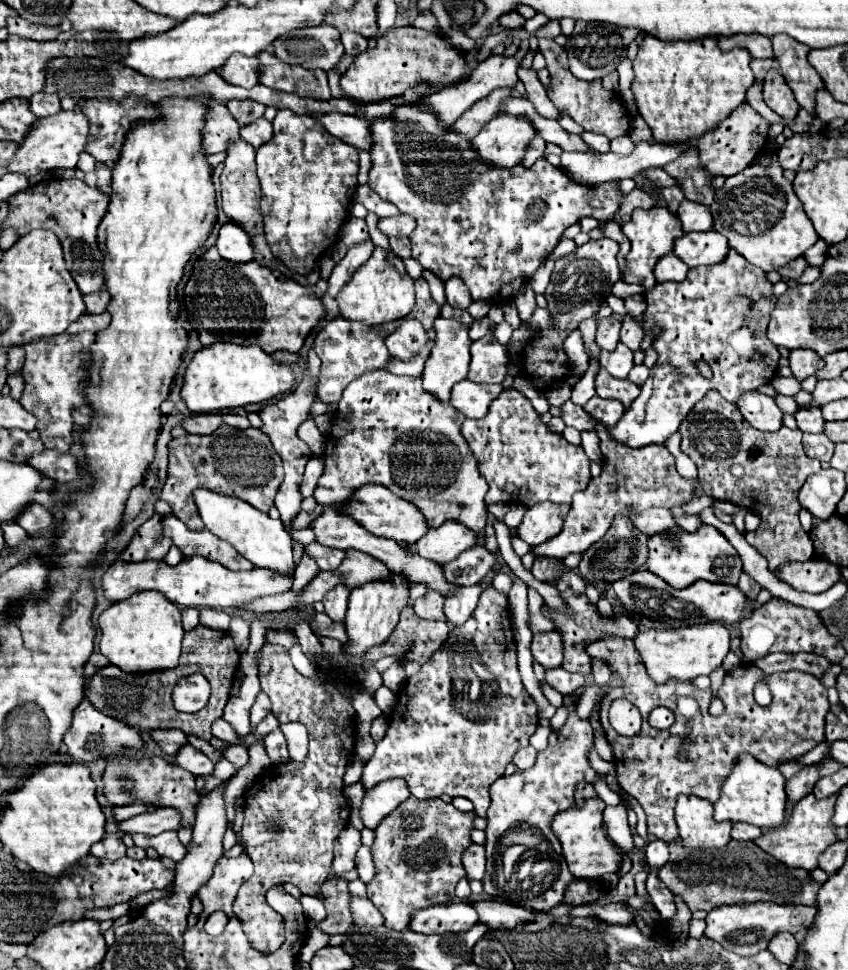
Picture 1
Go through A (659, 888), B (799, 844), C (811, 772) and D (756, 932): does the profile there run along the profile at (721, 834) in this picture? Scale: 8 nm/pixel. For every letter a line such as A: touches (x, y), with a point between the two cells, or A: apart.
A: apart
B: apart
C: apart
D: apart

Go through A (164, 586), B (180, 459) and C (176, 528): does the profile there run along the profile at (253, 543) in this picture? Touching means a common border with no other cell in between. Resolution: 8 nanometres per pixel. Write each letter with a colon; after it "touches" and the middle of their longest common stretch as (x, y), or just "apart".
A: touches (273, 570)
B: touches (225, 495)
C: touches (231, 545)

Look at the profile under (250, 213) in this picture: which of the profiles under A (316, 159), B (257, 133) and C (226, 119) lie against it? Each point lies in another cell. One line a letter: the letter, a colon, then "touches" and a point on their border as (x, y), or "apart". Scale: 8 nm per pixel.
A: touches (259, 190)
B: touches (247, 142)
C: touches (230, 143)

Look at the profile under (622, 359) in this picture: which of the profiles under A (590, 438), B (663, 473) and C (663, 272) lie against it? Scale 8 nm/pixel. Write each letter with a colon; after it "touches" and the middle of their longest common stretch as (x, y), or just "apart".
A: apart
B: apart
C: apart

